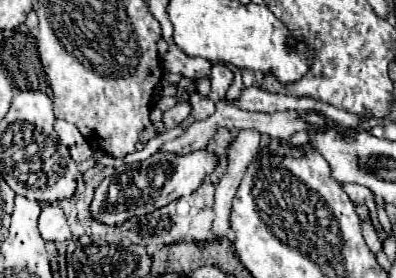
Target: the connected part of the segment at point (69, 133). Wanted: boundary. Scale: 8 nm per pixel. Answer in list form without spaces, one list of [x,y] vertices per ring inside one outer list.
[[[57,119],[57,121],[55,121],[55,131],[57,131],[59,139],[61,139],[67,147],[83,141],[79,129],[77,129],[73,123],[67,123],[67,121],[63,121],[63,119]]]

